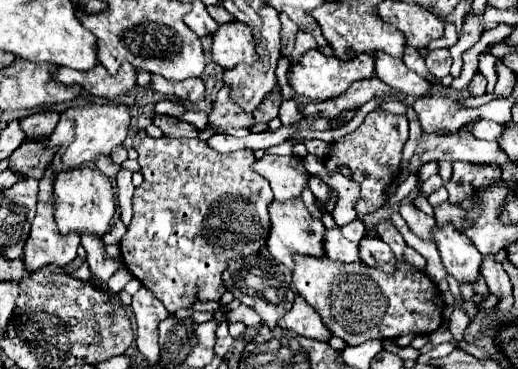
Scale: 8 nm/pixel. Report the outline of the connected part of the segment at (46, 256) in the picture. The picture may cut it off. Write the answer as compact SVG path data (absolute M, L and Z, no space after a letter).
M52 164L46 168L44 176L40 178L40 194L38 194L38 212L36 218L32 220L32 230L24 246L24 266L28 272L34 272L42 266L48 264L58 264L58 266L68 266L76 258L76 248L80 246L80 236L60 236L56 232L56 222L54 222L54 206L52 206Z

